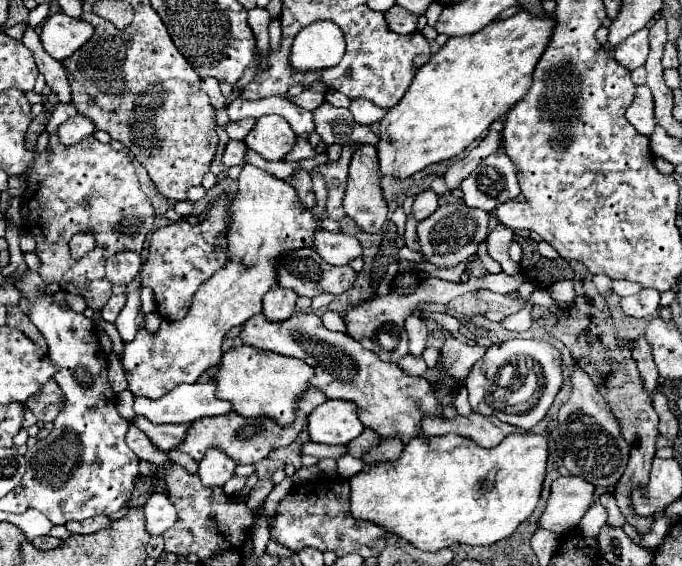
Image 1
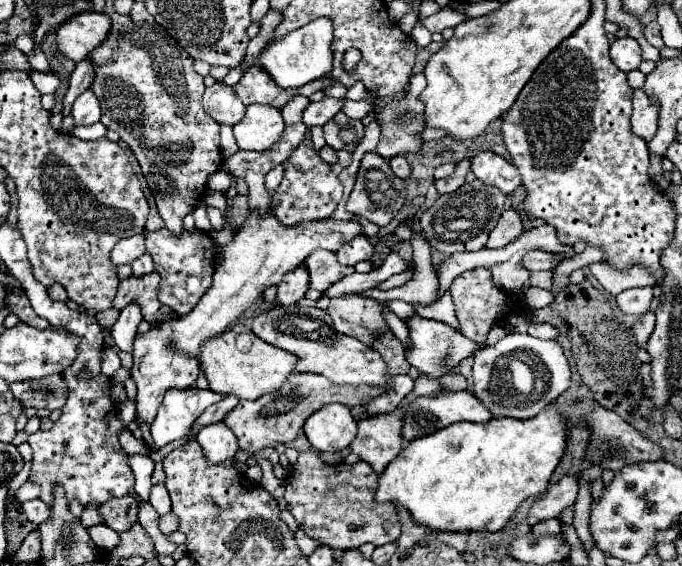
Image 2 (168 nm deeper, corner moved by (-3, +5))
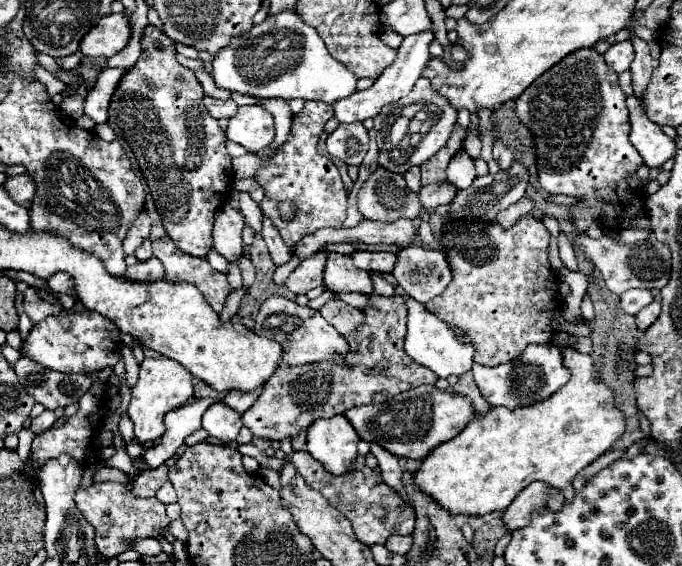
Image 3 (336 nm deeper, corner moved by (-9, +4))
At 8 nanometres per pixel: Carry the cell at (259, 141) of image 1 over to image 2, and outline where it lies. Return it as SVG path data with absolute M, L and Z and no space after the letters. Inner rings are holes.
M250 105L244 117L232 127L236 143L244 151L270 149L278 135L282 135L282 113L270 105Z

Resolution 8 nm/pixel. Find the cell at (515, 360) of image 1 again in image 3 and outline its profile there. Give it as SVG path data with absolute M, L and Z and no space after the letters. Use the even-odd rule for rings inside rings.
M552 342L548 346L526 346L522 358L514 358L512 362L500 364L500 366L480 366L474 364L472 368L474 380L482 392L482 396L488 400L490 406L506 406L508 410L520 408L520 406L532 406L536 402L542 402L544 398L550 398L564 382L568 382L568 368L564 366L562 352Z

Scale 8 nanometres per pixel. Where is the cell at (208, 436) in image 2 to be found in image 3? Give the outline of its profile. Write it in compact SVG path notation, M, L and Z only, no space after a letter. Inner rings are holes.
M216 402L202 416L202 428L220 442L232 442L242 428L242 420L240 414L228 408L224 402Z

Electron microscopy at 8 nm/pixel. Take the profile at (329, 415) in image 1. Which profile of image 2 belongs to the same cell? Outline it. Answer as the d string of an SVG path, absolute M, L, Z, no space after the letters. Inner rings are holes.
M326 405L308 417L304 423L304 435L308 437L312 449L324 453L338 453L346 449L356 437L356 421L350 409L342 405Z

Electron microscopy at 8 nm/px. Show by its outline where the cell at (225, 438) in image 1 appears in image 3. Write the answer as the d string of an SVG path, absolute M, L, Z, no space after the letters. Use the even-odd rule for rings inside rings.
M370 294L370 304L364 308L364 312L366 312L366 322L354 334L346 336L346 340L350 342L350 348L352 348L352 354L348 354L346 362L352 368L344 368L344 366L338 366L332 362L316 362L316 364L306 364L306 366L284 366L282 364L276 370L276 374L268 380L268 384L264 386L262 394L252 404L252 408L248 408L242 414L244 426L256 438L268 438L268 440L292 438L292 436L300 434L302 430L306 430L318 418L332 418L336 414L344 414L344 410L348 410L352 406L380 404L380 402L386 402L388 398L392 398L400 392L412 390L420 384L434 384L436 382L436 374L432 370L412 362L412 358L408 358L404 352L406 306L400 296L384 298L378 294Z

